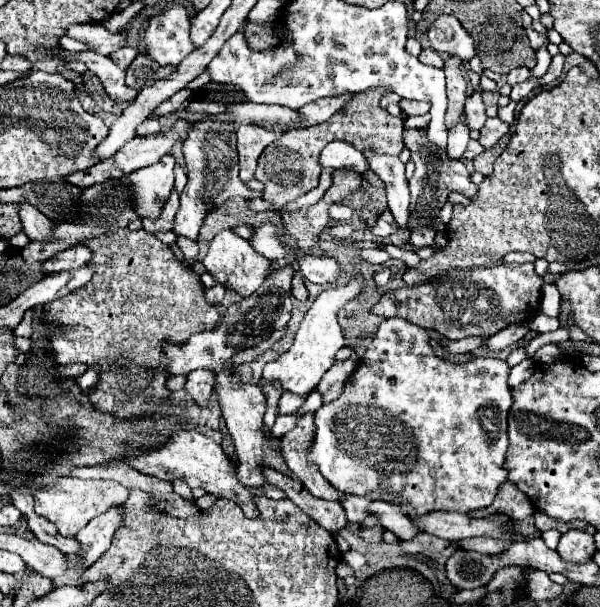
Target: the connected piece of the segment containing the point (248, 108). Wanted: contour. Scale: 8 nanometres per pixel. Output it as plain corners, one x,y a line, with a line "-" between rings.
226,104
226,112
230,120
238,124
256,124
256,122
282,122
290,126
290,122
298,122
298,110
286,108
280,104

